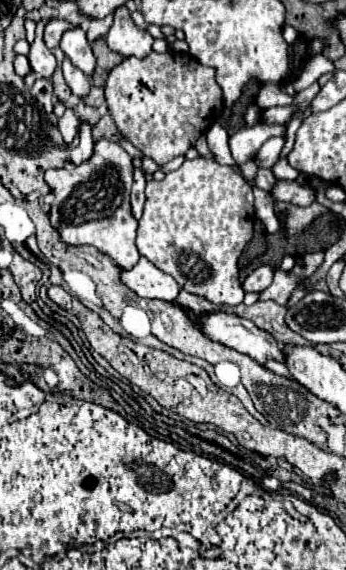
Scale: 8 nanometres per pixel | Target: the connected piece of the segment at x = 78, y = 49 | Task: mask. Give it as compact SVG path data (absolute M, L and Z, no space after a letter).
M78 26L74 30L64 32L62 40L60 40L60 48L66 54L66 58L78 68L82 70L88 78L92 78L94 74L94 66L96 66L96 58L92 54L92 48L86 40L84 30Z

